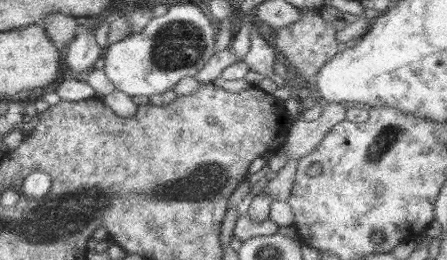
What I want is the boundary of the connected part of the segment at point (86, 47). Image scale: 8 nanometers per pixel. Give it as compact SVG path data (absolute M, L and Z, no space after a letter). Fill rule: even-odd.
M79 26L77 36L68 44L66 64L72 72L84 74L94 68L94 63L100 58L102 47L96 42L94 32L86 26Z

